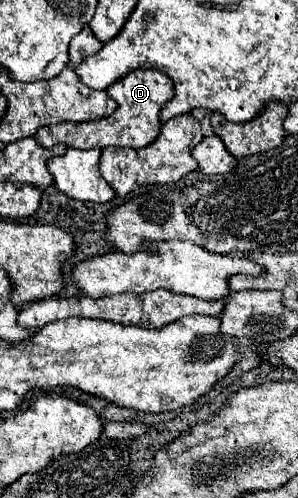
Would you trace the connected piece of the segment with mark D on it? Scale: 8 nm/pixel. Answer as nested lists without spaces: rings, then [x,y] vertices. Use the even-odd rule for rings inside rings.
[[[139,68],[135,72],[129,72],[121,80],[113,82],[107,88],[107,94],[115,98],[115,102],[119,104],[111,116],[105,116],[101,120],[91,120],[91,122],[61,122],[61,124],[39,128],[35,136],[39,144],[45,148],[51,148],[63,142],[71,148],[81,148],[81,150],[89,150],[95,146],[99,148],[107,148],[107,146],[143,148],[151,144],[159,134],[159,128],[161,128],[159,110],[169,100],[169,96],[173,96],[173,82],[169,76],[165,76],[163,72],[155,68]]]

